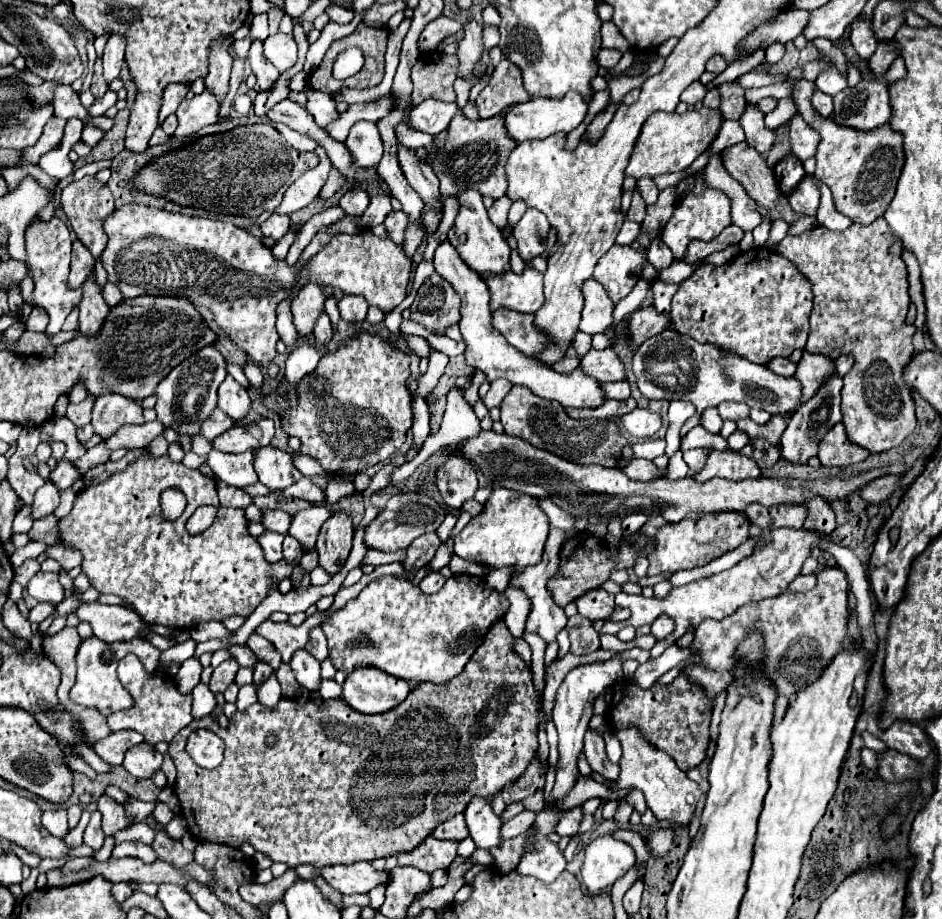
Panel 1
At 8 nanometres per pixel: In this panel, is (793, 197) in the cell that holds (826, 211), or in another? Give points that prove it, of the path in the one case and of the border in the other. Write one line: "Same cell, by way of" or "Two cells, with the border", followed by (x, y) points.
Two cells, with the border (811, 174), (812, 180), (818, 185), (818, 188), (821, 192), (821, 204), (818, 208), (816, 216)

